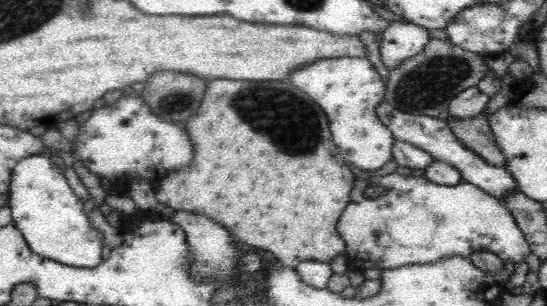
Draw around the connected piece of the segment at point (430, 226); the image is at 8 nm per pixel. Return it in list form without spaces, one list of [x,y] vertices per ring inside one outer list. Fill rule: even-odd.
[[[396,172],[388,173],[388,175],[376,175],[376,177],[370,177],[368,180],[356,180],[350,203],[346,206],[346,211],[340,216],[337,230],[340,232],[340,237],[345,243],[345,255],[348,255],[348,263],[360,271],[372,268],[380,270],[396,269],[403,265],[434,263],[434,261],[440,261],[440,259],[448,259],[448,257],[452,257],[452,255],[461,255],[462,257],[470,258],[472,253],[482,251],[482,249],[484,251],[495,253],[504,263],[506,263],[506,261],[511,261],[517,266],[520,265],[520,263],[522,263],[522,261],[524,261],[524,259],[526,259],[531,253],[531,247],[529,246],[523,231],[518,227],[516,218],[499,199],[494,198],[494,196],[489,195],[486,191],[467,182],[462,182],[456,186],[439,185],[426,180],[424,175],[420,177],[402,176]],[[377,186],[378,188],[381,186],[384,188],[384,193],[382,193],[382,195],[372,198],[365,195],[365,192],[369,188],[376,188]]]

